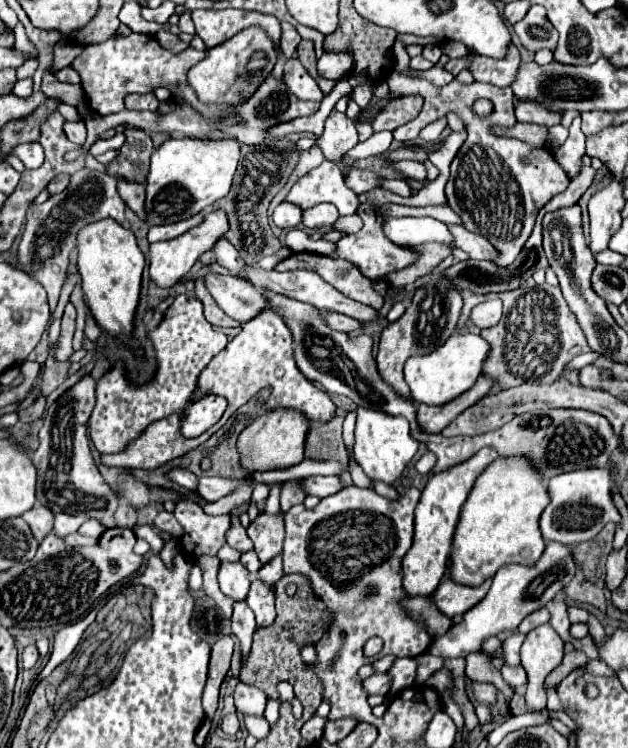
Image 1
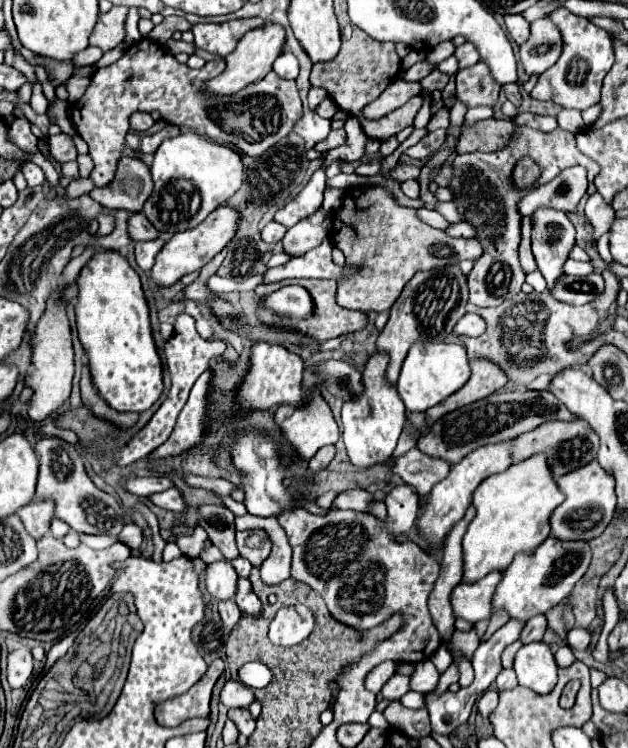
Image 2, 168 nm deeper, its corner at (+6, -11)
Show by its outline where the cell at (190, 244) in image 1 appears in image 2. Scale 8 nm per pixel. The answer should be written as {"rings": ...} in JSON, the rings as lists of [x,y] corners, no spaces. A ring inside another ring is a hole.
{"rings":[[[222,205],[218,207],[218,211],[214,211],[214,215],[208,215],[206,221],[202,221],[198,227],[192,227],[188,231],[178,231],[172,235],[172,239],[162,247],[162,251],[156,257],[156,263],[150,271],[152,279],[160,285],[160,287],[170,287],[176,281],[180,281],[182,275],[192,273],[202,269],[214,255],[218,255],[228,243],[230,239],[236,235],[238,225],[240,225],[240,213],[234,207]]]}

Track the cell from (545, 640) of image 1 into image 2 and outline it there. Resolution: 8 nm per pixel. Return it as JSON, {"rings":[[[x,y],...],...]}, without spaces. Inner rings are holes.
{"rings":[[[546,643],[524,645],[514,659],[514,671],[522,687],[538,695],[548,695],[558,681],[558,665]]]}

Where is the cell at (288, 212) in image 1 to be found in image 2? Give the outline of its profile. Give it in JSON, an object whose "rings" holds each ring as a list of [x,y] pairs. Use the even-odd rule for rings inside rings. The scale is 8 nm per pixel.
{"rings":[[[272,221],[272,223],[268,223],[262,231],[260,231],[260,237],[262,237],[262,241],[264,243],[278,243],[278,241],[282,241],[282,235],[286,233],[286,227],[282,227],[282,225],[278,225],[276,221]]]}

